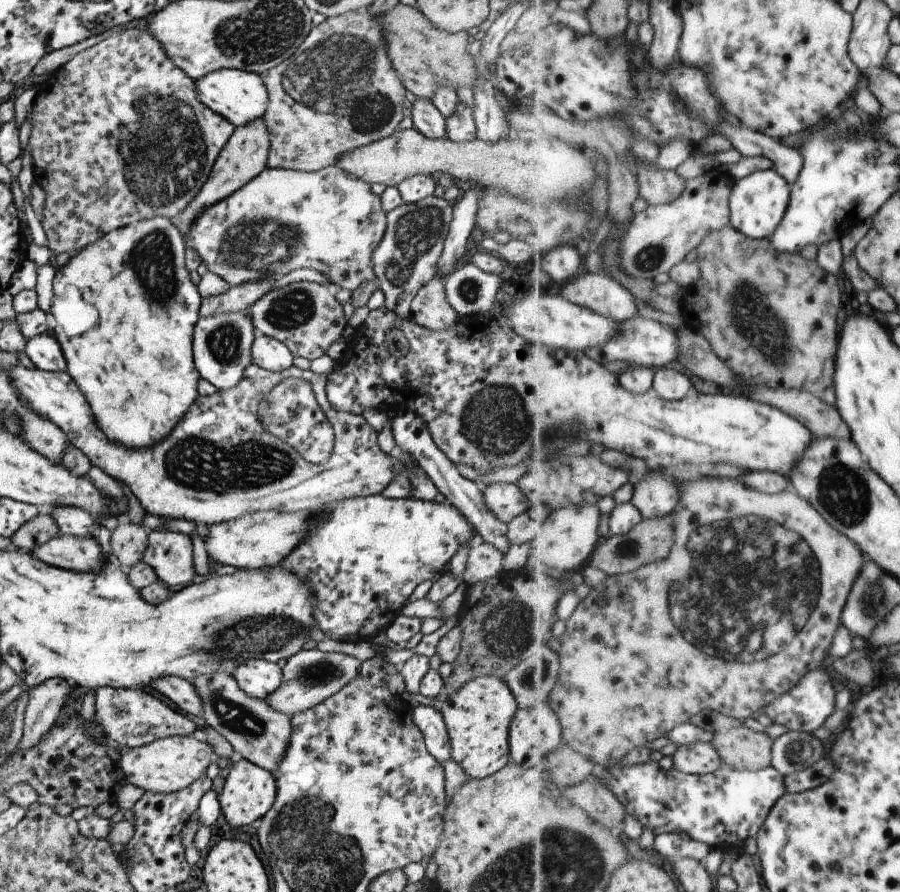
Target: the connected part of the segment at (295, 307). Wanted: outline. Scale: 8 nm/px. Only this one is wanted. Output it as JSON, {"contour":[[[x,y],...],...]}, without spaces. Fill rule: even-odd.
{"contour":[[[308,281],[271,290],[248,307],[248,311],[255,332],[282,342],[293,357],[302,356],[309,361],[325,354],[327,348],[341,337],[345,326],[342,306],[335,299],[333,289]]]}

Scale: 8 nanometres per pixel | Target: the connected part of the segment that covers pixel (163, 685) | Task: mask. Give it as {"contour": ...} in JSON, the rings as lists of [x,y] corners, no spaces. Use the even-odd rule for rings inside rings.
{"contour":[[[165,675],[154,678],[151,682],[148,682],[148,685],[174,702],[181,712],[200,716],[199,696],[189,681],[176,676]]]}

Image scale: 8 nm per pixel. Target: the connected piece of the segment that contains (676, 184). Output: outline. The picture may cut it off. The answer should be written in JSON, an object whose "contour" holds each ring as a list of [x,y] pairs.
{"contour":[[[643,162],[639,165],[640,196],[649,205],[672,203],[677,200],[687,188],[688,179],[677,171],[655,170]]]}

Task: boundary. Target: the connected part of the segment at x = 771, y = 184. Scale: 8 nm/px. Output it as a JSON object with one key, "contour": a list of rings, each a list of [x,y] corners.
{"contour":[[[773,169],[760,170],[735,182],[730,206],[731,224],[743,234],[754,239],[771,238],[783,222],[792,198],[792,187],[779,172]]]}

